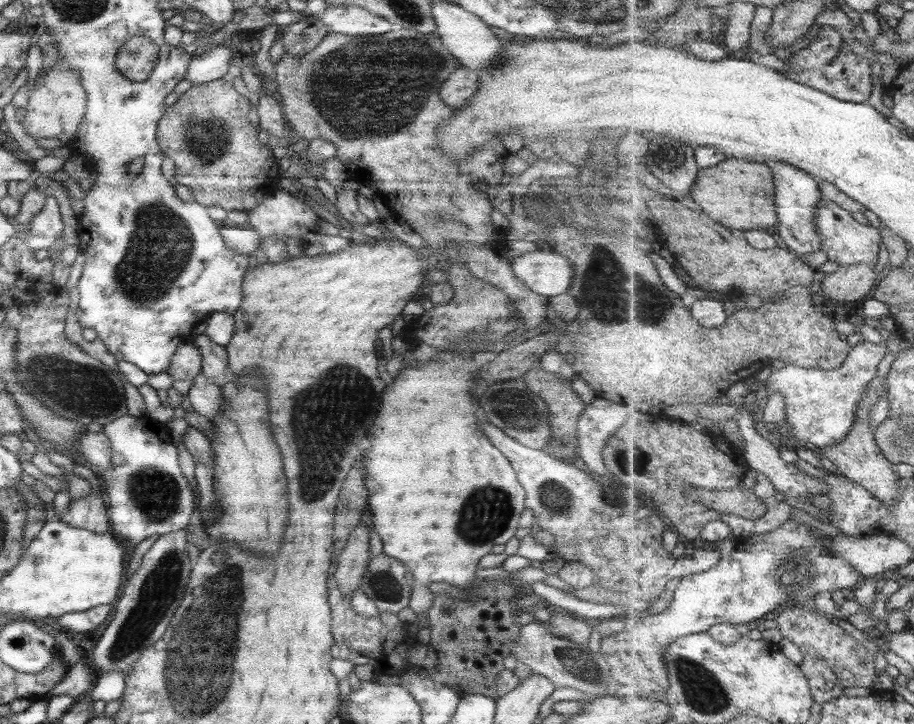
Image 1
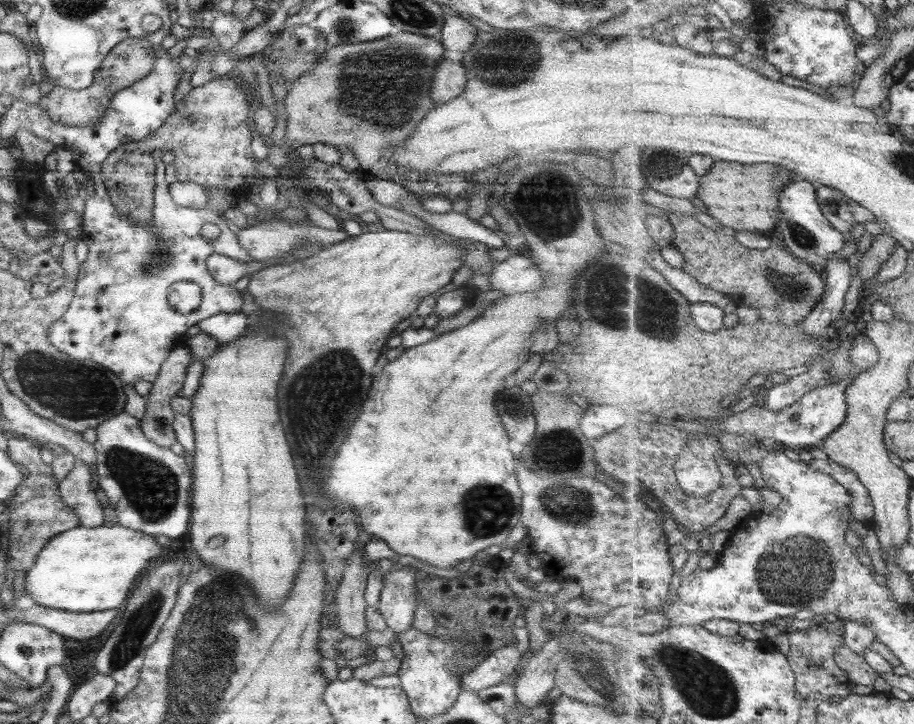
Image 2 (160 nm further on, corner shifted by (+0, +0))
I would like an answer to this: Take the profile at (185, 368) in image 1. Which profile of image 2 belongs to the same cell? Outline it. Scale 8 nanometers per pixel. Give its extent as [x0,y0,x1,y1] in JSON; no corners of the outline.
[138,347,189,449]

